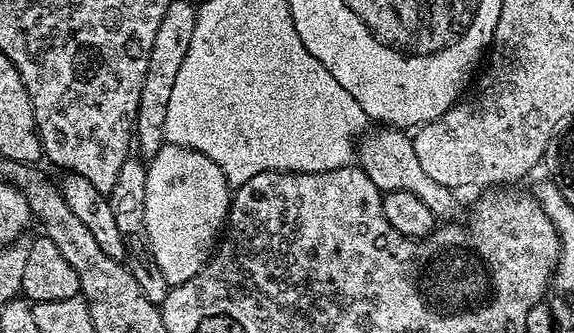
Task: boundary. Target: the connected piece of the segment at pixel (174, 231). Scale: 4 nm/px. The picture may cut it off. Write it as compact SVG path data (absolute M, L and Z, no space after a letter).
M165 145L160 148L160 152L156 152L154 158L149 159L146 167L146 175L148 176L148 188L144 192L144 224L146 225L145 240L150 246L150 251L154 257L156 268L160 268L160 272L164 272L164 280L168 280L171 286L179 286L188 280L192 280L192 276L199 274L210 261L219 241L220 235L223 233L227 218L230 217L230 200L232 197L232 187L227 182L224 172L220 172L220 168L212 160L208 160L208 156L204 156L200 152L196 152L192 148L184 148L183 146Z

